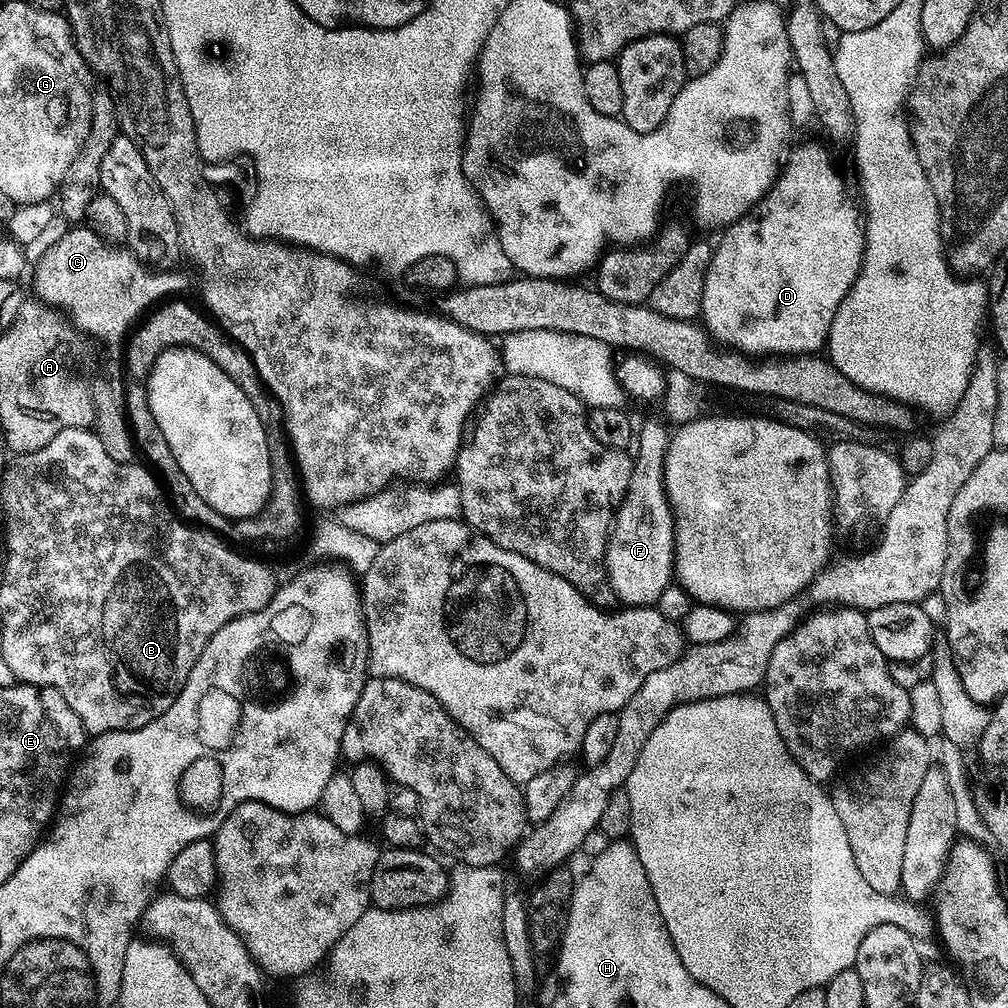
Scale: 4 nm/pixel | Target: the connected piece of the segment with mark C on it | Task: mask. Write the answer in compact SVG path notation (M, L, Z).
M87 226L69 227L67 235L59 239L34 268L35 295L66 310L80 331L87 332L97 341L123 341L145 313L177 294L184 294L182 292L188 288L186 273L153 270L127 247L108 243Z

